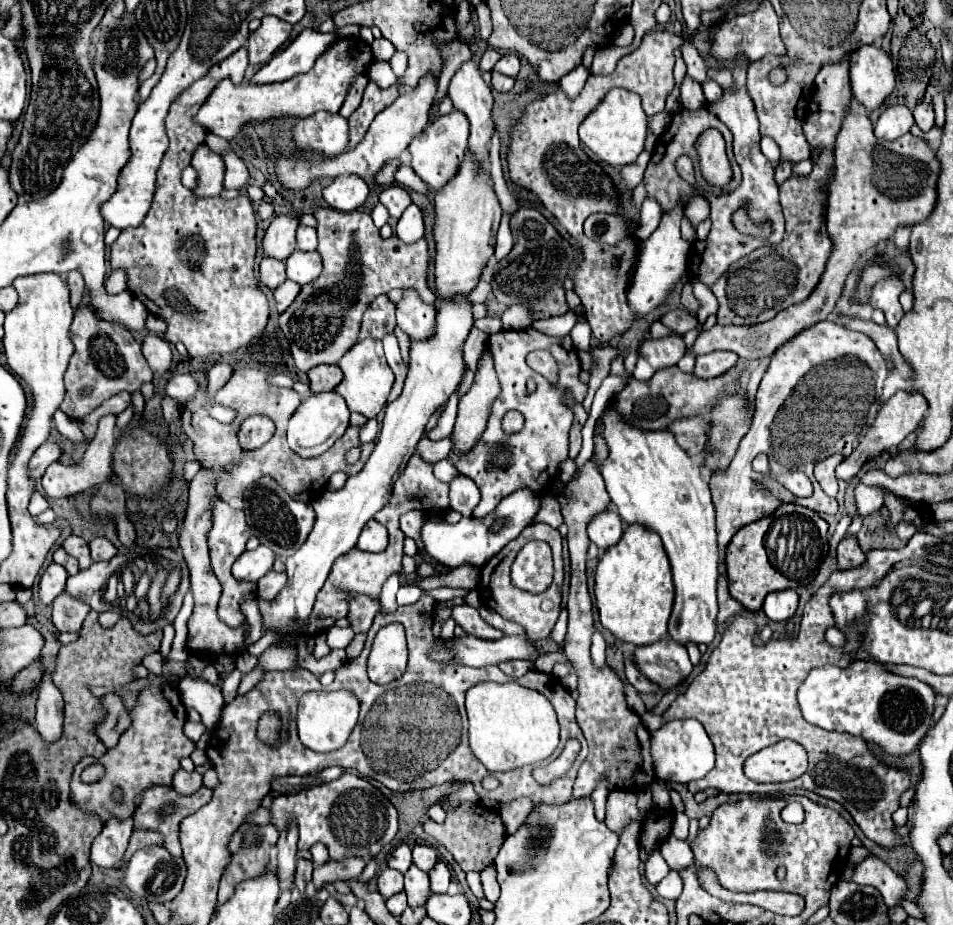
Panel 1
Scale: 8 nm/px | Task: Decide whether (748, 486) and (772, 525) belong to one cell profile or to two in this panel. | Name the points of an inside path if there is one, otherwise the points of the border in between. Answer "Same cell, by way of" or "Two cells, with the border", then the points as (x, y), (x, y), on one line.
Two cells, with the border (733, 537), (741, 528), (770, 516), (770, 513), (775, 512), (781, 504), (793, 503), (808, 508)

